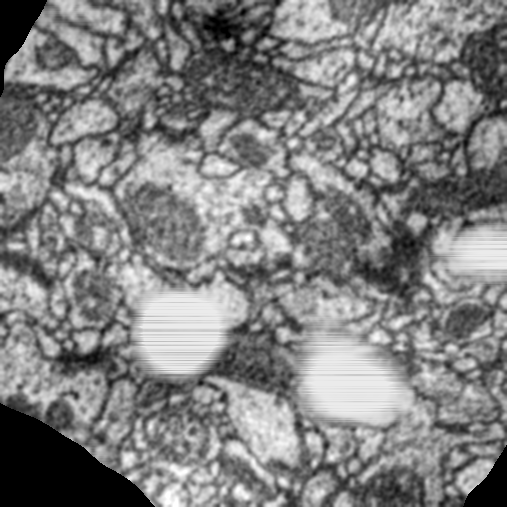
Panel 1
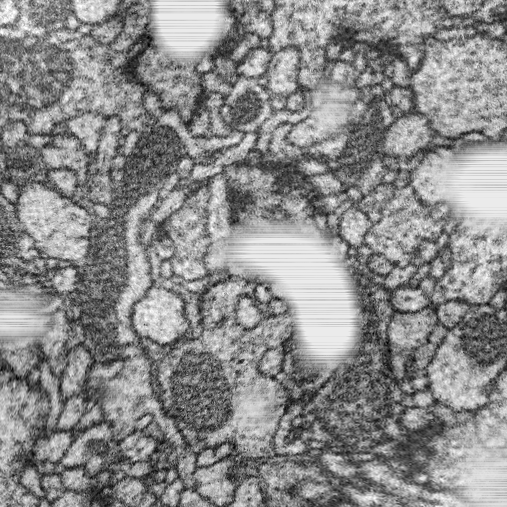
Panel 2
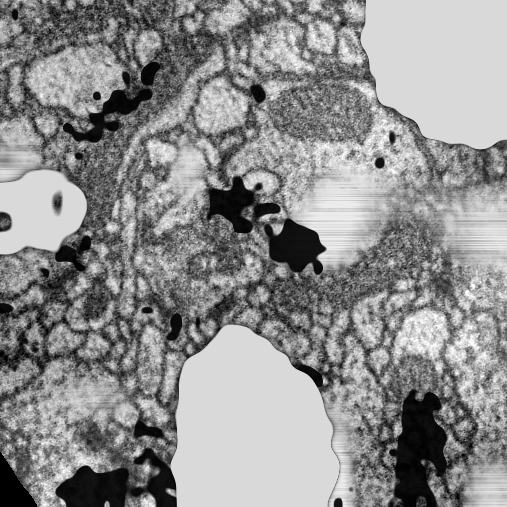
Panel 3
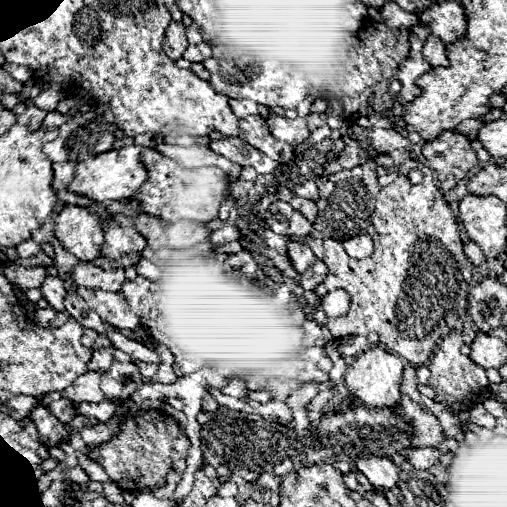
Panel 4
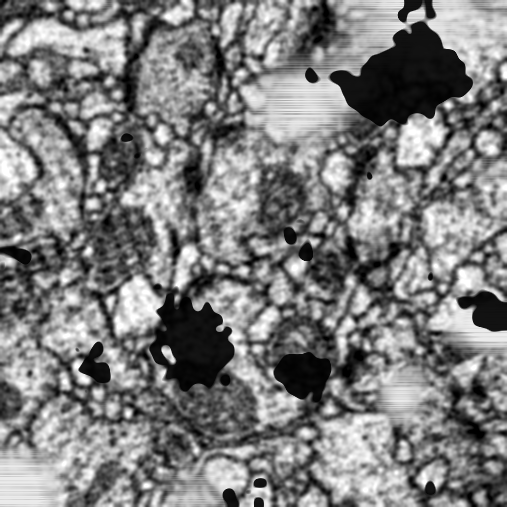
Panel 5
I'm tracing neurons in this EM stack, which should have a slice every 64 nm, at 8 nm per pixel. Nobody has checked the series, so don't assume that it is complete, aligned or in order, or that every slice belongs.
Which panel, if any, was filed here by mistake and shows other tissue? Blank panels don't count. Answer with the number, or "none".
none

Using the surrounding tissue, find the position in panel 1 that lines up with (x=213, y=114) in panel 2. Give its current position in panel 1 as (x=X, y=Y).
(x=443, y=343)

